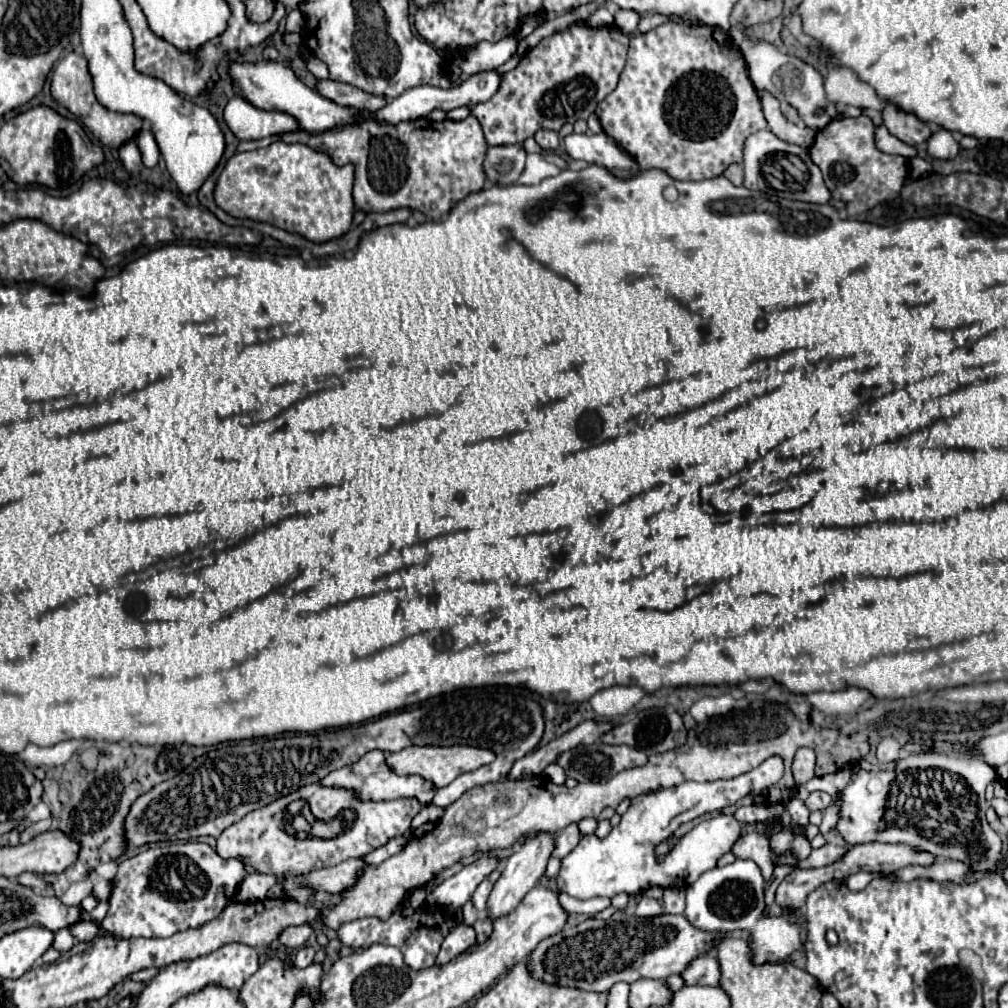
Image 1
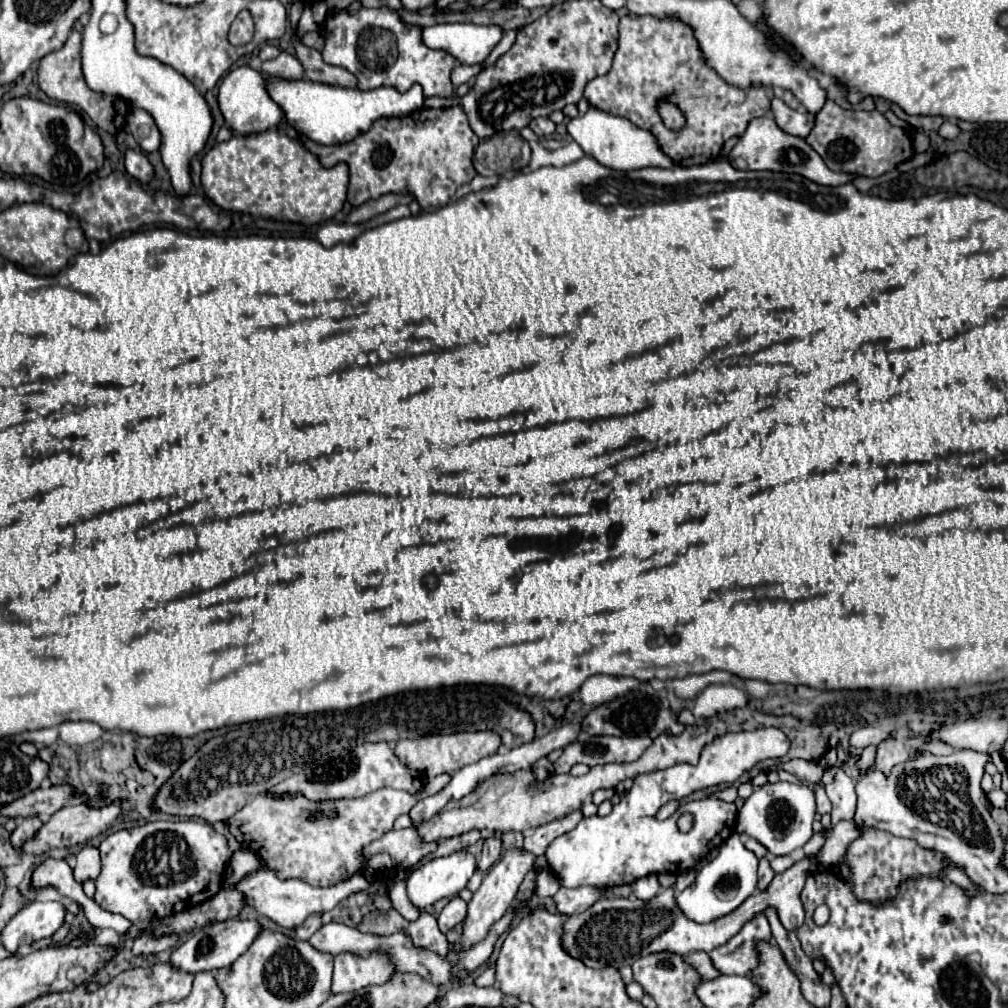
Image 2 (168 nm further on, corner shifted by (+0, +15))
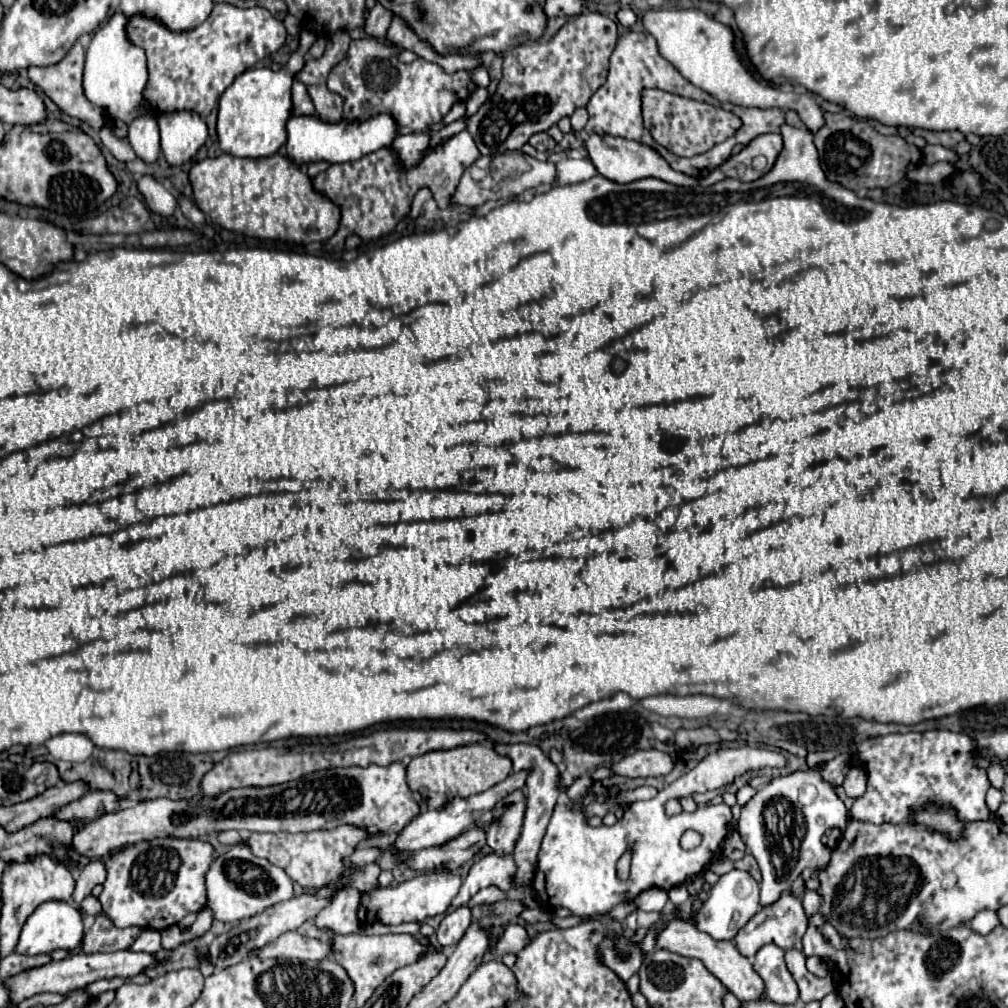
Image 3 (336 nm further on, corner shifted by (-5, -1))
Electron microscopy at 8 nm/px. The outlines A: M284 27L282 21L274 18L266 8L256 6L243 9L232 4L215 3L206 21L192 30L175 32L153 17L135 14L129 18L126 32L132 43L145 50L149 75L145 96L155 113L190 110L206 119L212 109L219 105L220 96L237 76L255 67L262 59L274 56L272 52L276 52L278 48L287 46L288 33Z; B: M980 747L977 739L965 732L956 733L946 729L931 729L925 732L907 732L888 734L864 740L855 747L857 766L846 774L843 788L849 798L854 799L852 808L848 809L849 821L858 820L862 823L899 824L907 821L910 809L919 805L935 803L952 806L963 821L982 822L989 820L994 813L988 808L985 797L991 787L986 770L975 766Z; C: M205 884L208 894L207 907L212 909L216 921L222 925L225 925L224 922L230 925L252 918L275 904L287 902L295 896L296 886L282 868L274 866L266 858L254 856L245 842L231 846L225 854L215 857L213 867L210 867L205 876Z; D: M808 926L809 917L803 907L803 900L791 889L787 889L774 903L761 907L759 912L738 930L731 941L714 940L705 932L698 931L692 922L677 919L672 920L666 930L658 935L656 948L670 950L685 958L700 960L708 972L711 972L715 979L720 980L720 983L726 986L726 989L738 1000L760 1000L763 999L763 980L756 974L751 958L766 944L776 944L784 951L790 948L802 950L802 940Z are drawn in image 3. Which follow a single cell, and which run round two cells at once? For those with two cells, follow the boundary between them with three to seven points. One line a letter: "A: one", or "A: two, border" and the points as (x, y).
A: one
B: two, border (857, 765), (866, 772), (867, 785), (865, 792), (854, 799)
C: one
D: two, border (733, 940), (734, 946), (750, 959)

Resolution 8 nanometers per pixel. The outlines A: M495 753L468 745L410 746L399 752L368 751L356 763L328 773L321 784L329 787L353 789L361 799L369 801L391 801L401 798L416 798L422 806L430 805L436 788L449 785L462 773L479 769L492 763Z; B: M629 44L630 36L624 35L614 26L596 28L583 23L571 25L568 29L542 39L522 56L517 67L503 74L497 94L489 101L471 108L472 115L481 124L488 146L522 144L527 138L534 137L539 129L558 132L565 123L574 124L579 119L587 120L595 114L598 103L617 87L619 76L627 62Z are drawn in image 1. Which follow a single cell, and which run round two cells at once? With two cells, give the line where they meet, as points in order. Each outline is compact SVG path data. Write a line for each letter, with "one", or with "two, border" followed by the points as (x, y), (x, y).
A: two, border (385, 753), (385, 763), (392, 770), (398, 774), (418, 774), (427, 778), (435, 788)
B: one

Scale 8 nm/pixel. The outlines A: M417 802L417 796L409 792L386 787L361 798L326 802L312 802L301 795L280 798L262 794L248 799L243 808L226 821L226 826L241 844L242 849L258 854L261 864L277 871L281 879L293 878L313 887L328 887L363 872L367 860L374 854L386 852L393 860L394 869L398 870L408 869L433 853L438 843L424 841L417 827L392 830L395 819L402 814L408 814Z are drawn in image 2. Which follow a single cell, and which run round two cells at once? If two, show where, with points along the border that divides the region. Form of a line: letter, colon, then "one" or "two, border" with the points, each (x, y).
A: two, border (391, 830), (386, 831), (370, 842), (362, 850), (362, 853), (368, 858)

